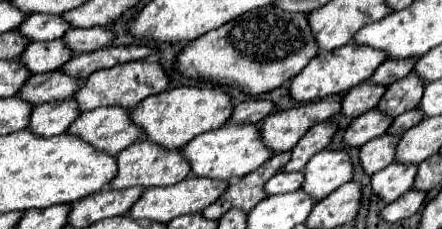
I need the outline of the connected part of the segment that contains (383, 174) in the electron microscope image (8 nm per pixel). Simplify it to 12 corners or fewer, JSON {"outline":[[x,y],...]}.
{"outline":[[391,163],[371,177],[373,193],[393,203],[411,189],[417,167]]}

